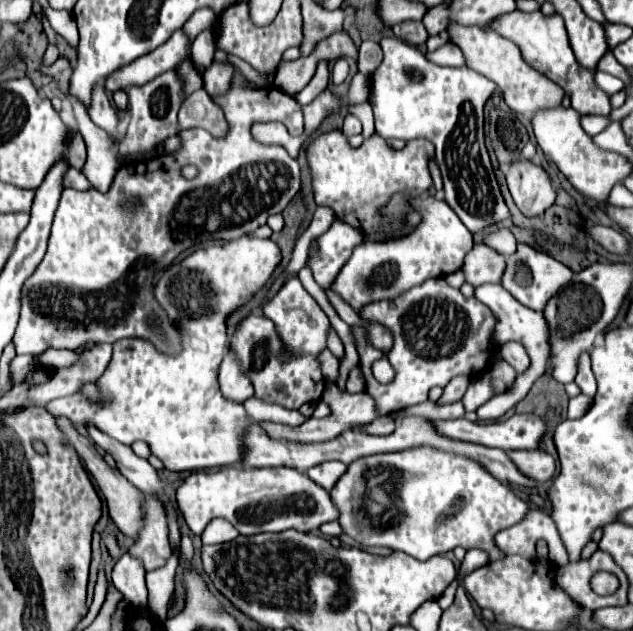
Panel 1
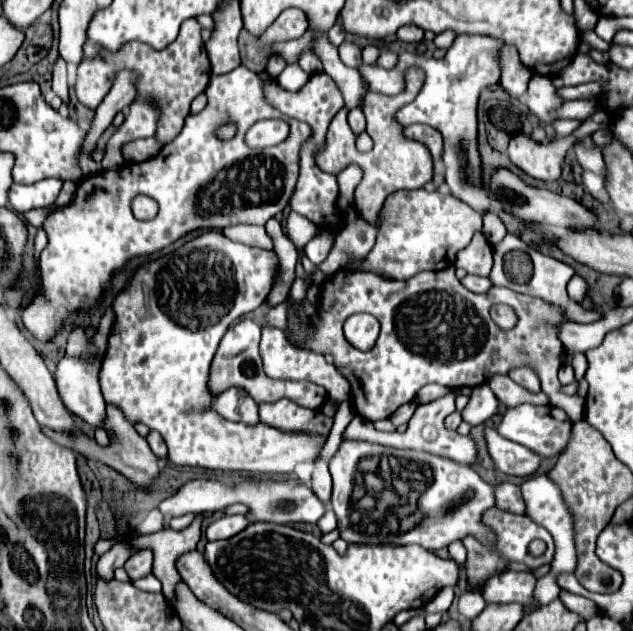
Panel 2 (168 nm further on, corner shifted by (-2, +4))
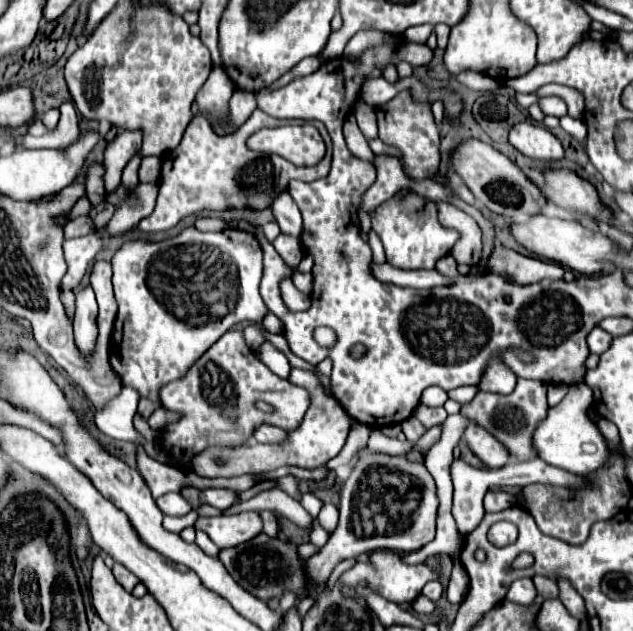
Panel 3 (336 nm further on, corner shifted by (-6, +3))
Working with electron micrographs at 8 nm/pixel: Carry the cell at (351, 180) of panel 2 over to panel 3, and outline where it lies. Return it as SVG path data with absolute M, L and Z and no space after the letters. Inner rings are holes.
M362 104L362 106L358 108L356 122L358 122L362 134L366 136L366 140L374 140L374 138L378 136L378 128L376 128L376 118L374 118L374 108L372 108L372 106Z

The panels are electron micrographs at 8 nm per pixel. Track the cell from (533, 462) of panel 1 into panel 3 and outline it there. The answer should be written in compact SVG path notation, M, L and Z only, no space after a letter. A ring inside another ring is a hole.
M470 424L464 432L464 438L468 442L468 446L472 448L472 452L488 466L488 468L502 468L506 466L510 452L506 450L506 446L494 438L488 430L484 430L482 426Z

